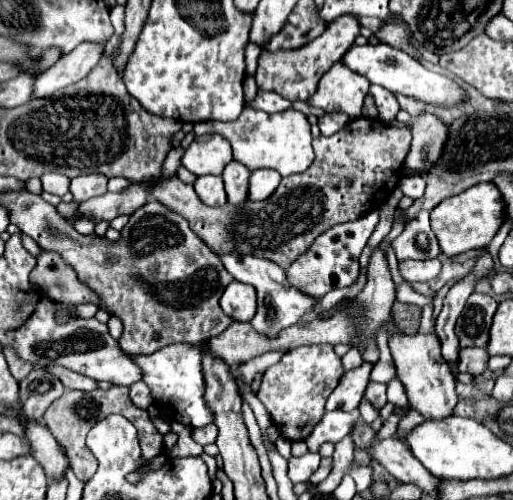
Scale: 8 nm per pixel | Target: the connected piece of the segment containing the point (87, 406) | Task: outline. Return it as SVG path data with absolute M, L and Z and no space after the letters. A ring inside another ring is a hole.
M109 387L107 391L101 391L101 389L95 389L95 391L69 391L69 393L63 393L57 401L51 403L51 407L47 409L45 413L45 423L49 425L49 431L51 435L57 439L57 443L67 451L69 459L71 459L71 467L73 467L73 473L85 483L93 477L95 469L97 469L97 461L93 457L93 453L89 451L87 443L85 443L85 437L87 433L91 431L91 427L97 423L97 419L103 419L105 415L111 415L111 413L119 413L123 415L125 419L129 419L137 431L139 431L139 441L141 441L141 449L143 449L143 455L147 459L153 459L157 457L161 451L163 451L163 435L155 429L155 425L151 423L149 419L149 413L139 409L137 405L133 405L131 397L129 397L129 389L127 387Z

